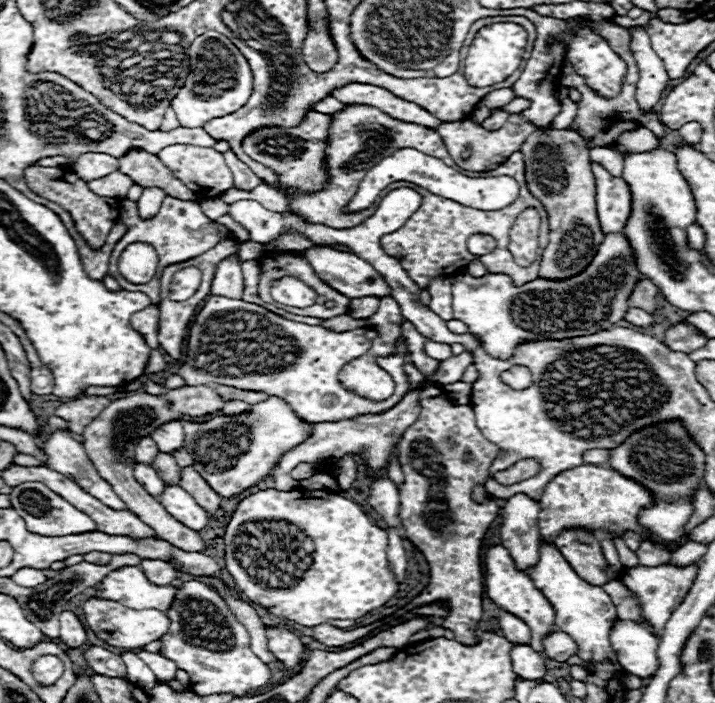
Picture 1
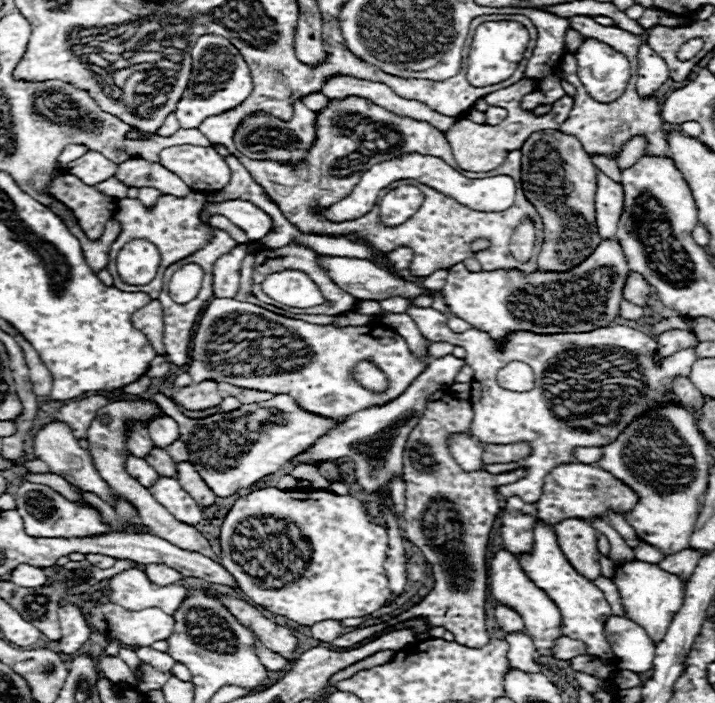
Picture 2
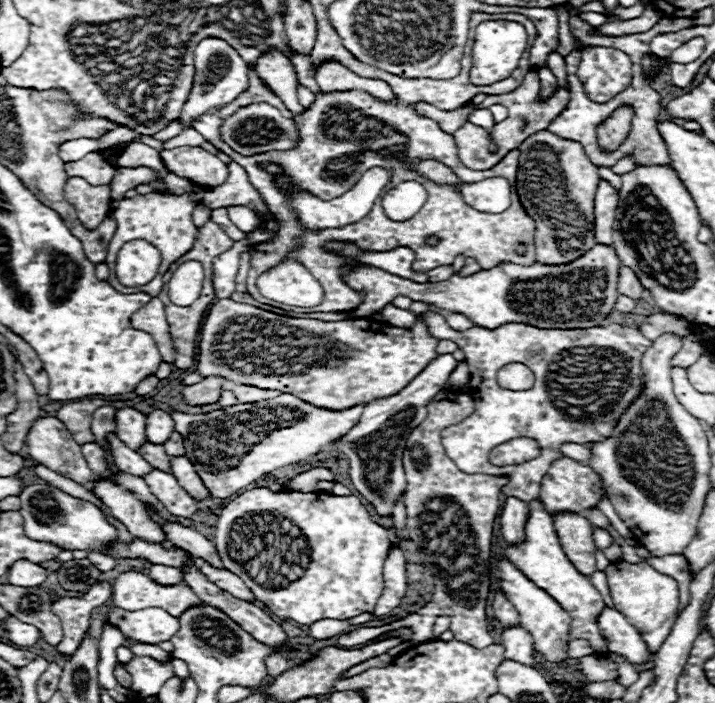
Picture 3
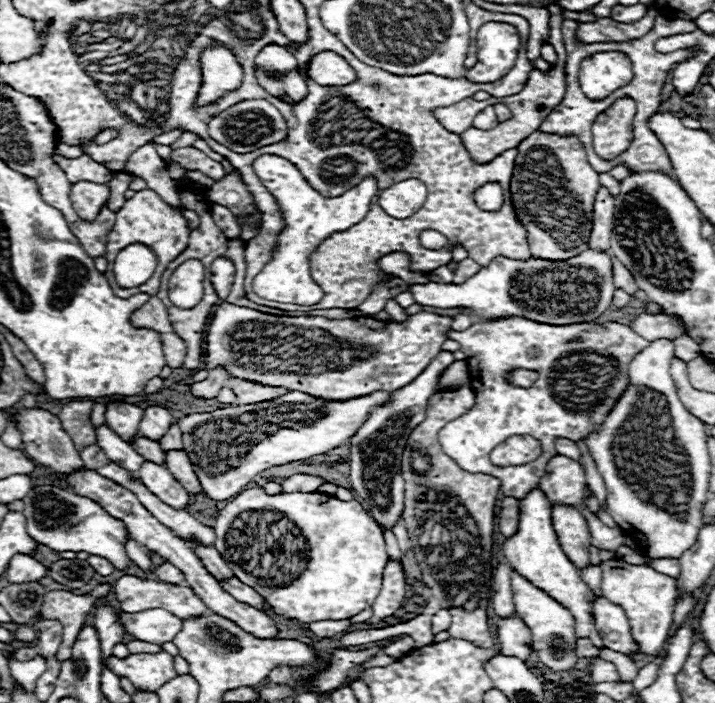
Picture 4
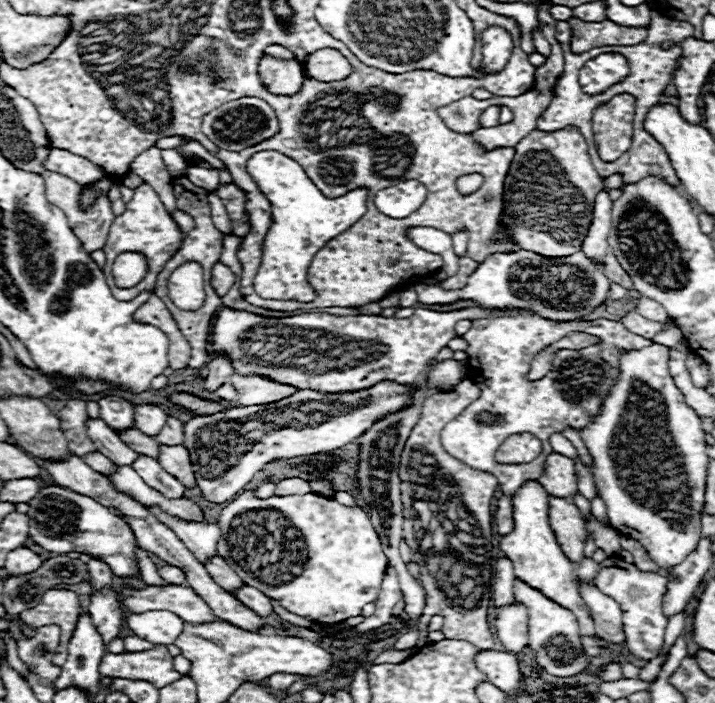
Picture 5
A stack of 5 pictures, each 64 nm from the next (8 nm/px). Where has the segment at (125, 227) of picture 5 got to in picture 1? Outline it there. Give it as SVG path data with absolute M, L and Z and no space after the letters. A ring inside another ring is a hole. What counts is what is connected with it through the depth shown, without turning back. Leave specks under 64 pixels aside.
M166 196L162 206L160 206L160 212L152 218L152 220L140 220L138 218L138 206L136 202L128 202L128 200L122 200L122 214L120 214L120 222L124 222L128 226L128 232L124 234L124 238L114 246L112 250L112 256L110 256L110 266L108 266L108 274L122 286L122 290L132 290L132 282L126 282L124 276L118 272L118 256L122 254L122 248L126 248L126 244L134 244L138 240L142 242L148 242L150 246L154 246L154 250L158 252L158 268L156 268L156 276L148 282L148 286L136 286L136 292L146 292L146 296L150 296L152 304L160 304L160 274L166 266L170 264L178 264L178 262L184 262L184 260L190 260L194 256L200 256L204 254L206 250L214 248L220 240L224 238L232 238L236 240L236 236L228 230L228 228L222 228L222 224L216 224L214 220L206 218L200 210L200 202L198 200L178 200L178 198L170 198Z

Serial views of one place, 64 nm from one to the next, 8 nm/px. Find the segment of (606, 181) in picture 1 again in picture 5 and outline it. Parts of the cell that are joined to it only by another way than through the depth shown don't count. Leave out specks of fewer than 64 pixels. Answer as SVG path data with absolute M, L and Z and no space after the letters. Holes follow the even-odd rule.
M598 192L594 202L594 220L590 224L590 232L582 244L582 252L590 258L602 260L608 254L608 234L612 226L612 200L608 192Z

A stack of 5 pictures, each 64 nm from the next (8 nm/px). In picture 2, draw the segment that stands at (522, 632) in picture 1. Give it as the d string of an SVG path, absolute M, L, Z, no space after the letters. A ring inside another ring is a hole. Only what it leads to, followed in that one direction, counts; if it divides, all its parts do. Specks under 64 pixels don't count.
M504 604L496 606L496 620L498 620L498 626L502 628L502 632L526 632L522 618Z

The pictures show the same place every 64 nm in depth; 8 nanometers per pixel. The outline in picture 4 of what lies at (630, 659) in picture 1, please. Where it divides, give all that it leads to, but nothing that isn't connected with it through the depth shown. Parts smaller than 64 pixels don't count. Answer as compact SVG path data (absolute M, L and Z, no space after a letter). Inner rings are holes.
M596 598L594 602L594 622L604 640L604 646L626 656L638 654L638 644L632 638L628 618L624 610L606 598Z

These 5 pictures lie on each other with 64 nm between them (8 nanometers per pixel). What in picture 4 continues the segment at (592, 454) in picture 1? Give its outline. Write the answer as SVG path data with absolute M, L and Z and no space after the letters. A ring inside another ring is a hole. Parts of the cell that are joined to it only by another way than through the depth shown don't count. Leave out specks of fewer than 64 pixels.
M566 438L556 440L556 450L558 450L558 454L568 456L572 460L578 460L580 458L580 448L572 440L566 440Z

